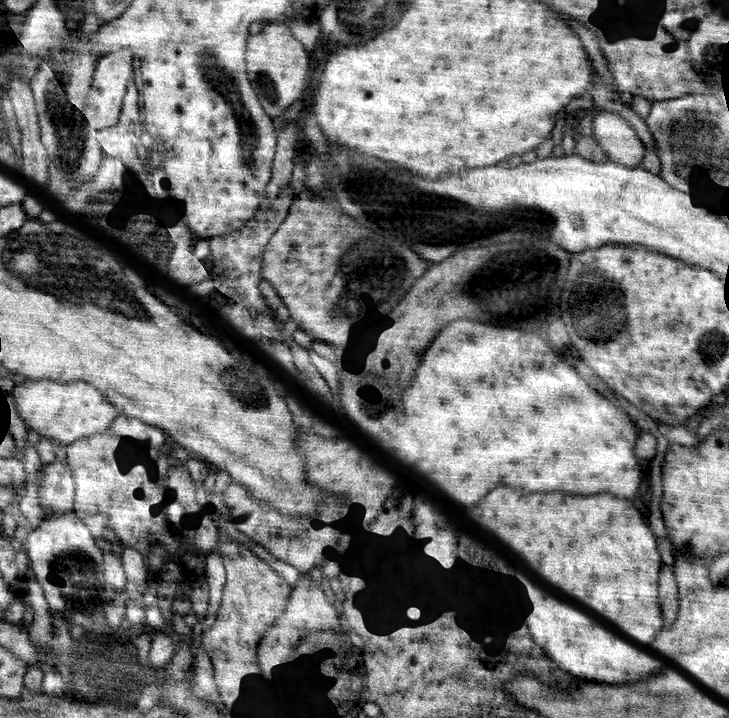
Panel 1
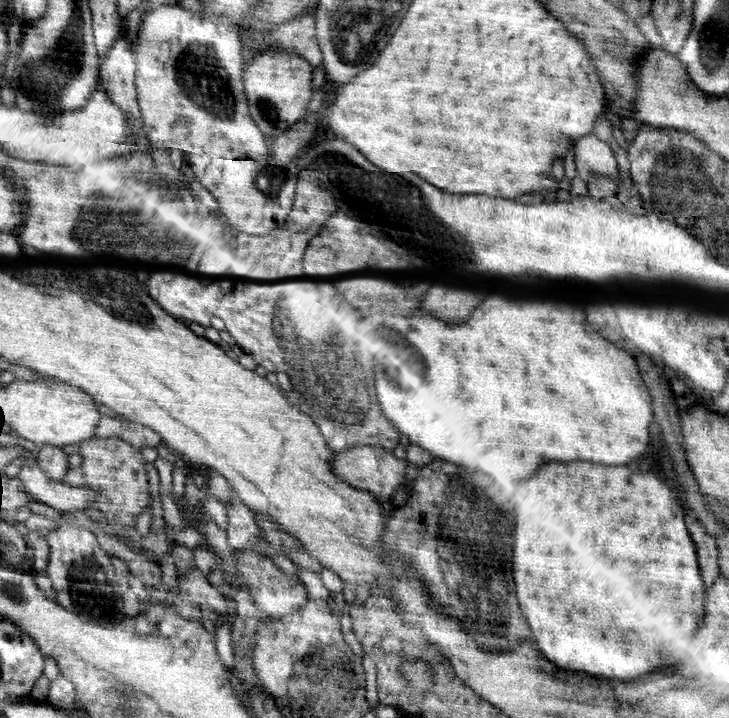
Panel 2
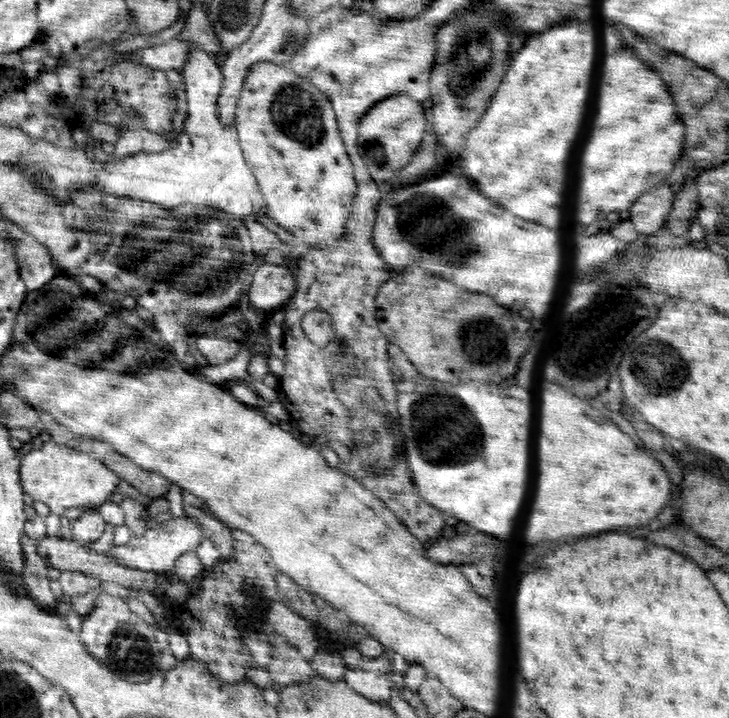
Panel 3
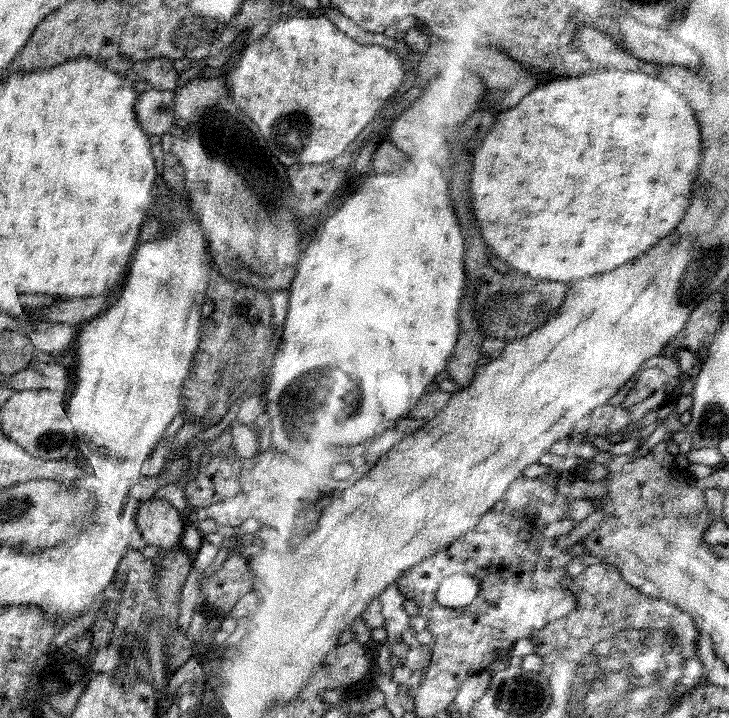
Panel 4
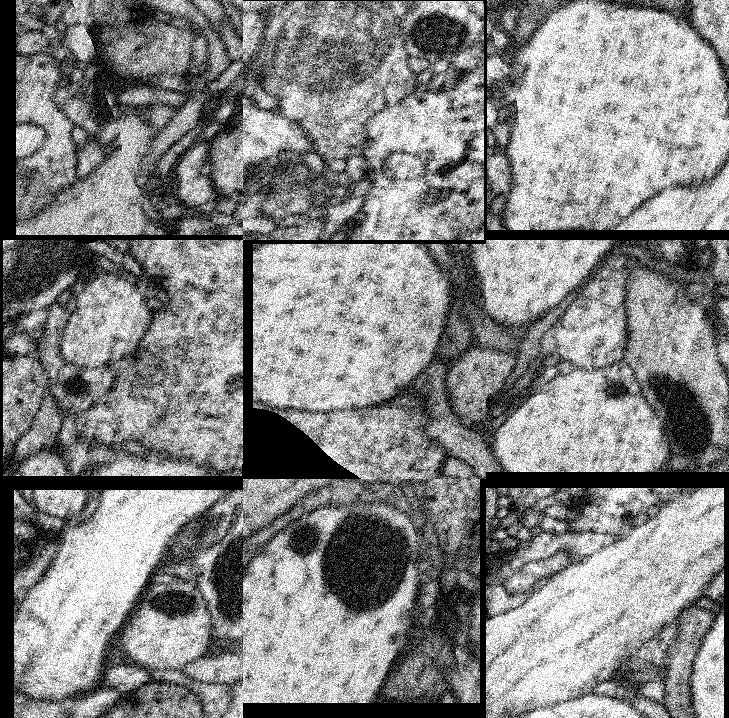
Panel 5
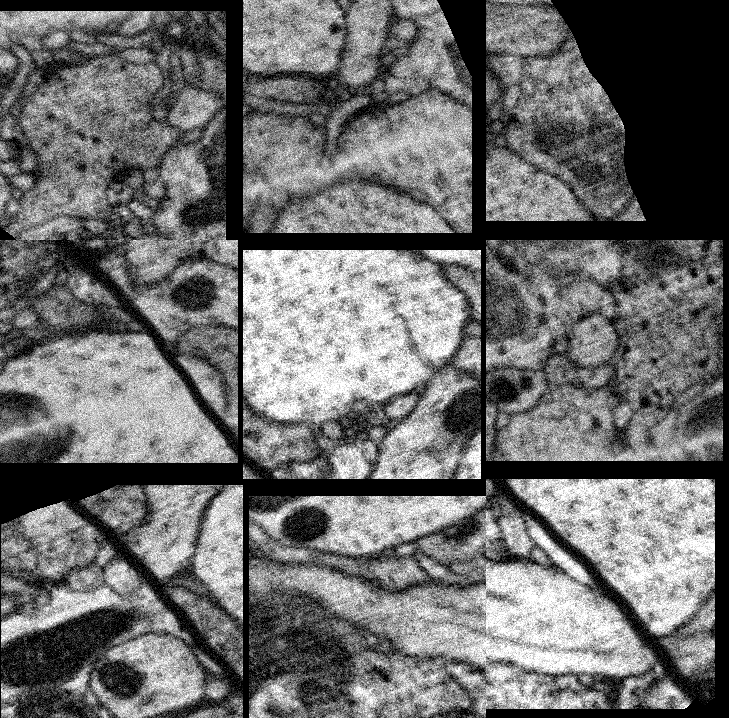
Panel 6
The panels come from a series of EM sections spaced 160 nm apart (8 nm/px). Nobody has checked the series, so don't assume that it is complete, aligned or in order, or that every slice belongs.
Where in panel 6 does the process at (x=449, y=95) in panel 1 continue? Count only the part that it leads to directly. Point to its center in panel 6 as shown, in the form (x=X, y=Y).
(x=310, y=315)

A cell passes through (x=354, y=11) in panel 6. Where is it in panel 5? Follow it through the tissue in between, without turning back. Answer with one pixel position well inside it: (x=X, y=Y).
(x=467, y=446)

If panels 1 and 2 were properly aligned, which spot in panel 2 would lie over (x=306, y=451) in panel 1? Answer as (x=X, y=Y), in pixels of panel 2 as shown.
(x=304, y=449)

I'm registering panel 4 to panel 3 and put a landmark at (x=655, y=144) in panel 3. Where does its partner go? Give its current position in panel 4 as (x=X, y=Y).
(x=77, y=105)

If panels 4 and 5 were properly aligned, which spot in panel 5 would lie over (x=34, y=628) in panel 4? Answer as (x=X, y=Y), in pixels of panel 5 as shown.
(x=189, y=402)

